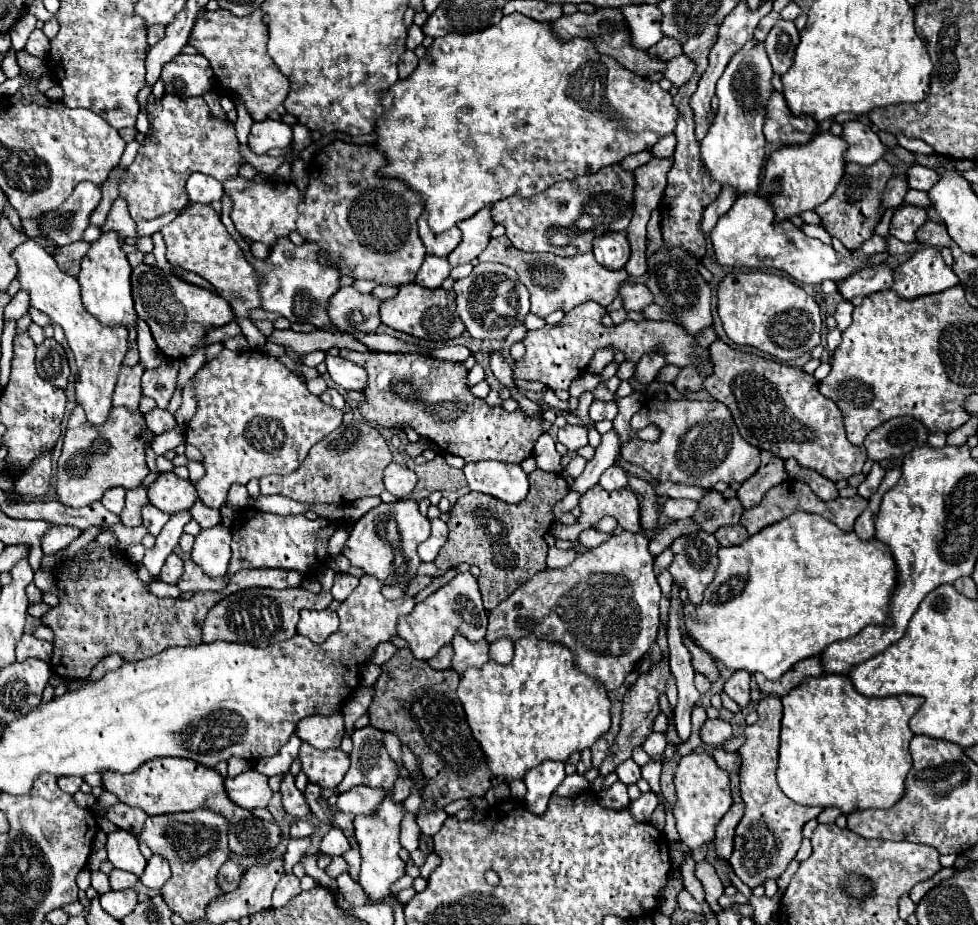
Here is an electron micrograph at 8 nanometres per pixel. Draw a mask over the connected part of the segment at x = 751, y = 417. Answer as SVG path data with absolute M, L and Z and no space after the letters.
M720 339L710 345L710 353L714 373L706 379L704 389L732 411L740 435L750 445L774 453L780 459L792 457L802 467L814 469L834 483L860 473L866 461L866 449L846 439L842 413L834 401L818 391L814 375L792 365L740 353Z

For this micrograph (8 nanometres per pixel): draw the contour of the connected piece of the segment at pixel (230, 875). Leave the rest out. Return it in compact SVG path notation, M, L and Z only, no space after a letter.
M226 861L226 863L220 867L220 871L218 871L218 887L220 887L224 893L228 893L228 891L232 891L232 889L238 887L242 875L244 875L244 873L240 871L240 867L238 867L234 861Z

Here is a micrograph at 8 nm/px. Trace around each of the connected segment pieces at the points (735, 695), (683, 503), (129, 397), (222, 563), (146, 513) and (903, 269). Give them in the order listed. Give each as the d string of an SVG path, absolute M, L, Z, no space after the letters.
M736 671L724 685L724 693L734 699L740 707L750 705L750 673L748 671Z
M666 499L660 505L660 511L668 517L668 519L688 519L694 515L694 511L698 509L698 503L692 499Z
M140 363L136 367L122 367L120 369L120 377L118 377L118 383L114 389L114 399L112 399L114 407L122 405L132 413L138 411L138 403L142 397L142 389L140 389L142 373L144 373L144 369Z
M222 525L200 531L200 535L196 535L194 541L192 561L208 577L224 577L228 573L230 561L230 539L232 539L230 529Z
M146 505L146 507L142 509L142 519L144 519L144 525L148 527L150 534L156 537L169 520L169 515L153 505Z
M924 247L894 269L894 285L890 289L902 299L916 299L946 291L956 283L958 277L942 261L940 251L936 247Z

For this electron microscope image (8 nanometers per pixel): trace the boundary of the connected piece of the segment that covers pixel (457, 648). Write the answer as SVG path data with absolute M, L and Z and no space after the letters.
M456 635L452 639L452 647L454 647L454 657L452 657L452 669L462 675L468 667L478 667L484 665L488 661L488 641L468 641L462 635Z

